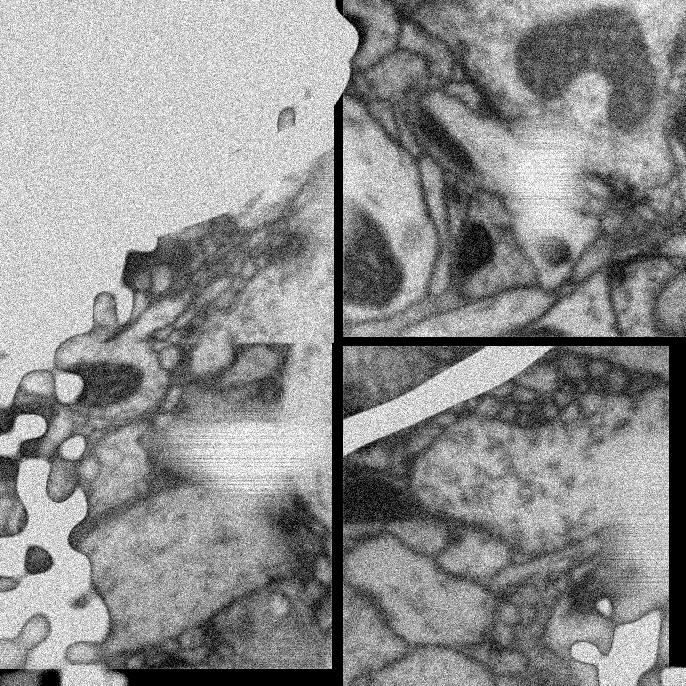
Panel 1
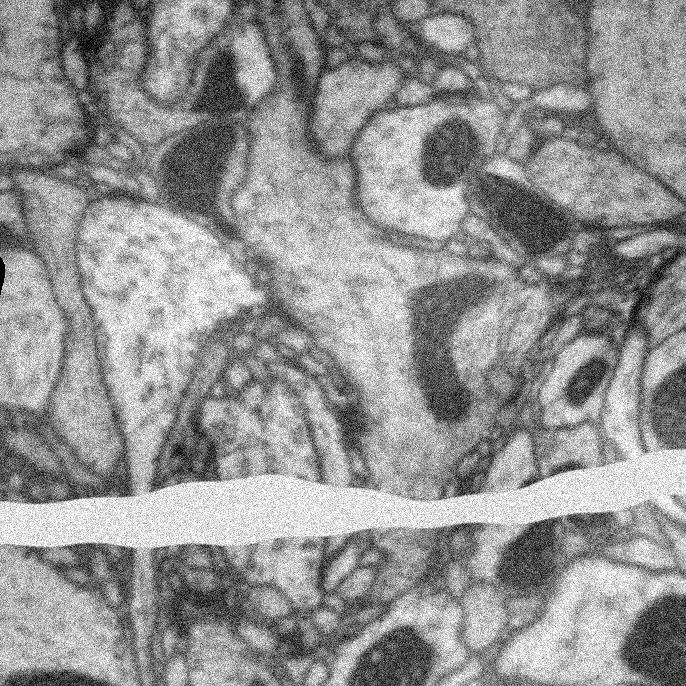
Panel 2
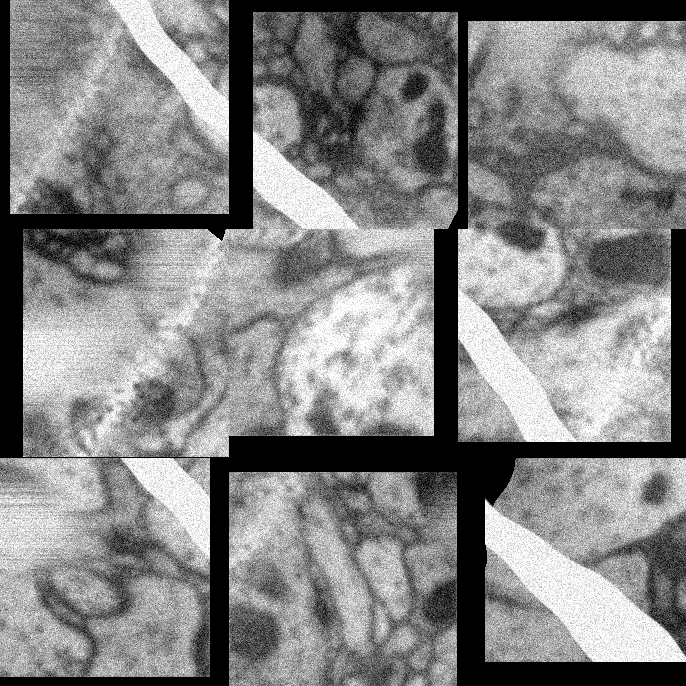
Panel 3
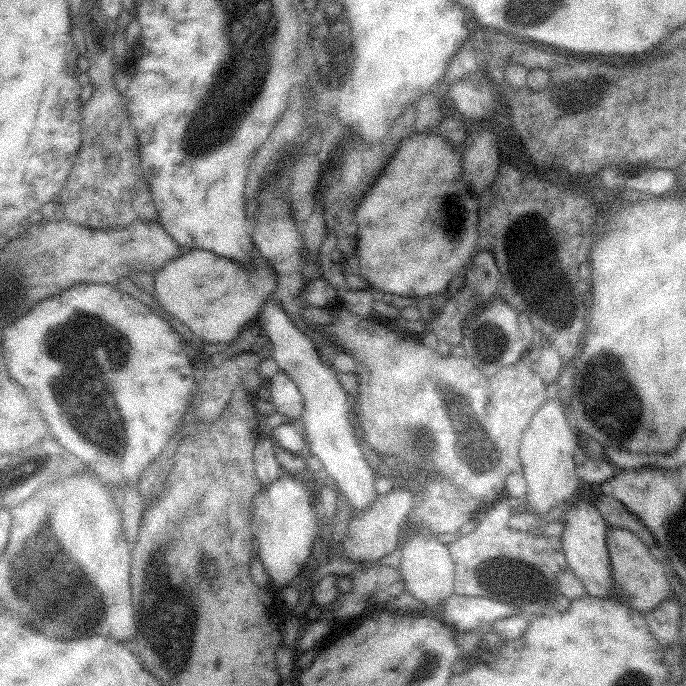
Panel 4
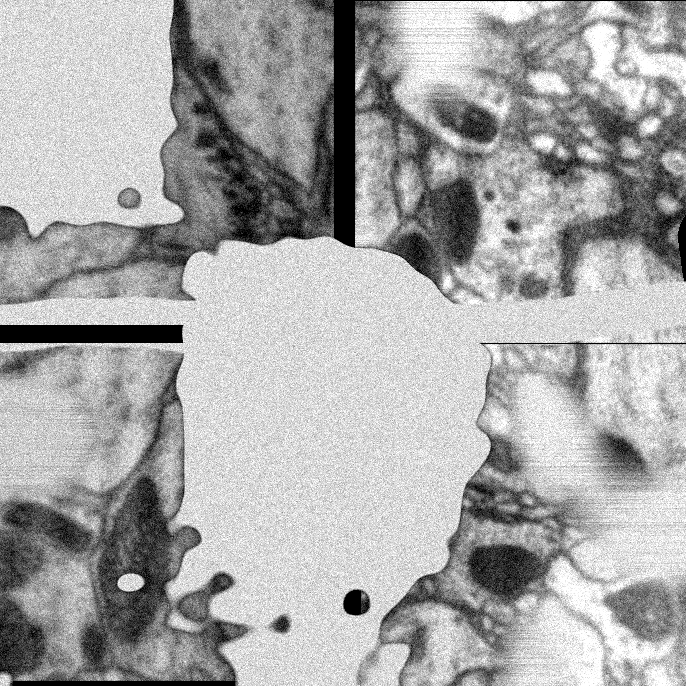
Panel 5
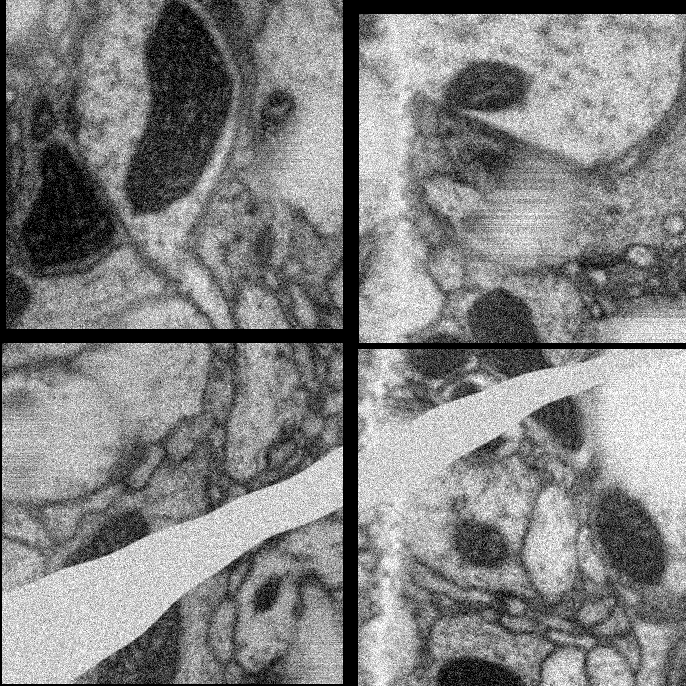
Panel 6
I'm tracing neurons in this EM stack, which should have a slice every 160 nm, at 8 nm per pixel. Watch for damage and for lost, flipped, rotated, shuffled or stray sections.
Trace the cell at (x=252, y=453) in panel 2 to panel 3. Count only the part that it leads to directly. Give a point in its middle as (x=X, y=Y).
(x=271, y=117)

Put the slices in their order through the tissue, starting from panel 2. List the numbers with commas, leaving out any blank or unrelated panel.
2, 1, 3, 4, 6, 5

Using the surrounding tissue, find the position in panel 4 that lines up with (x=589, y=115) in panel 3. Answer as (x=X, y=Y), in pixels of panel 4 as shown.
(x=606, y=158)

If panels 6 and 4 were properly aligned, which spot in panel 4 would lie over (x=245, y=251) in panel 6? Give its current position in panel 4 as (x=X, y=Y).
(x=283, y=226)

